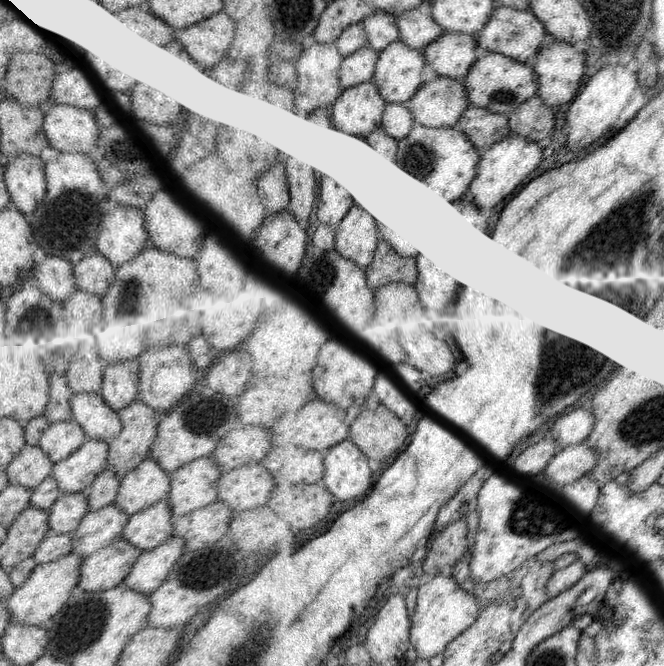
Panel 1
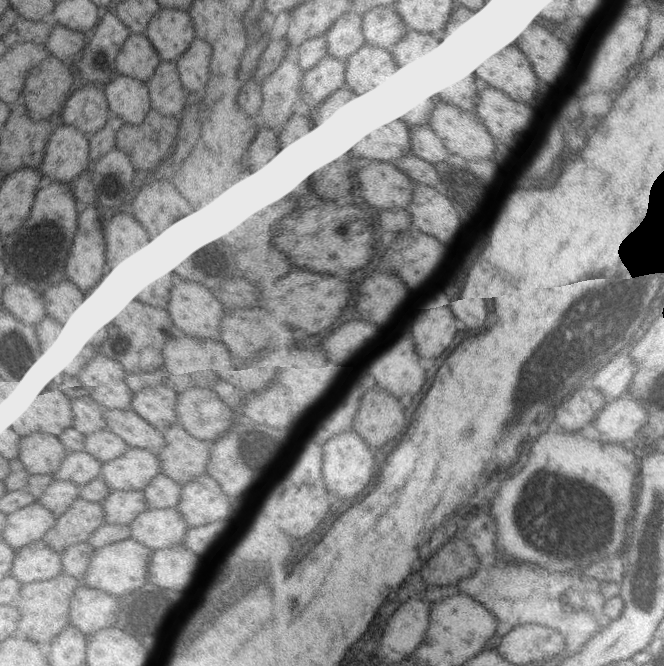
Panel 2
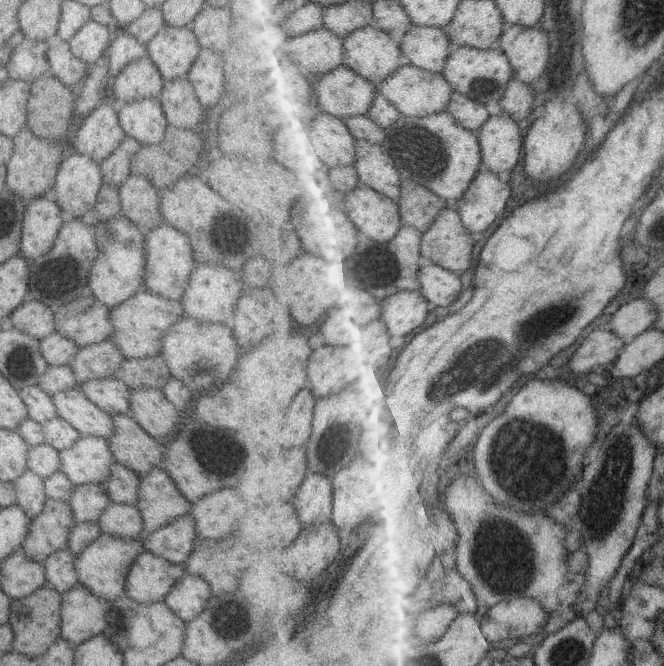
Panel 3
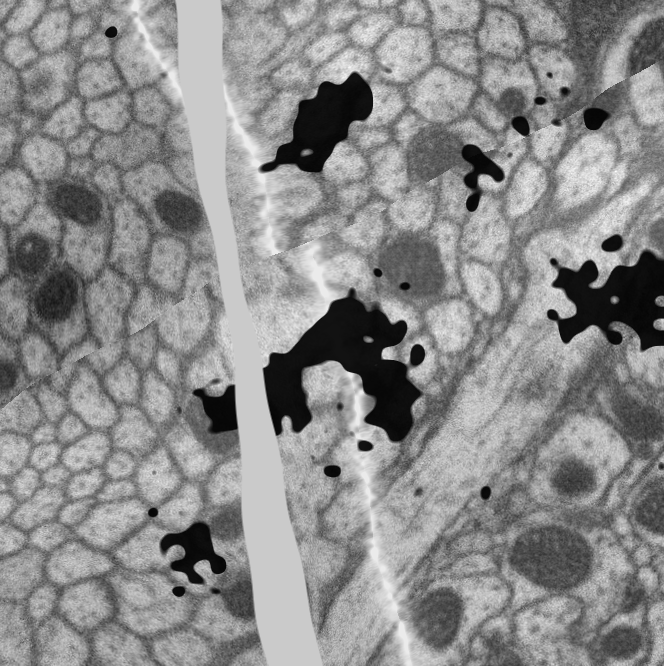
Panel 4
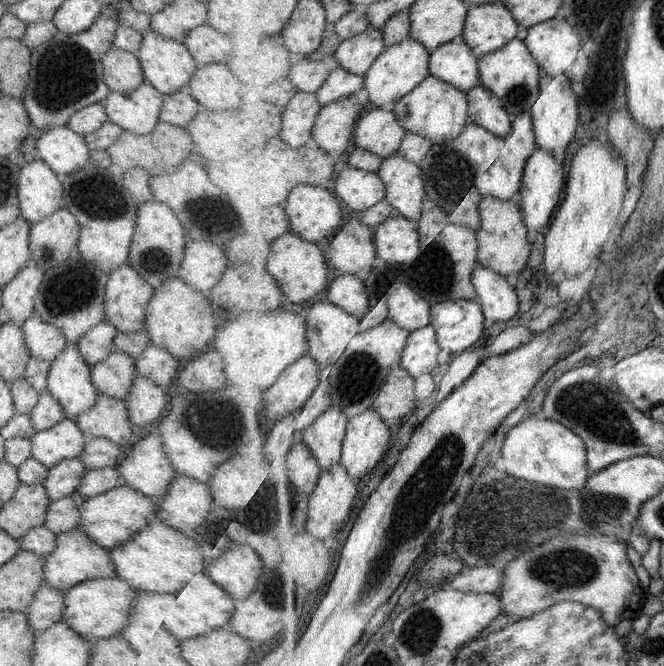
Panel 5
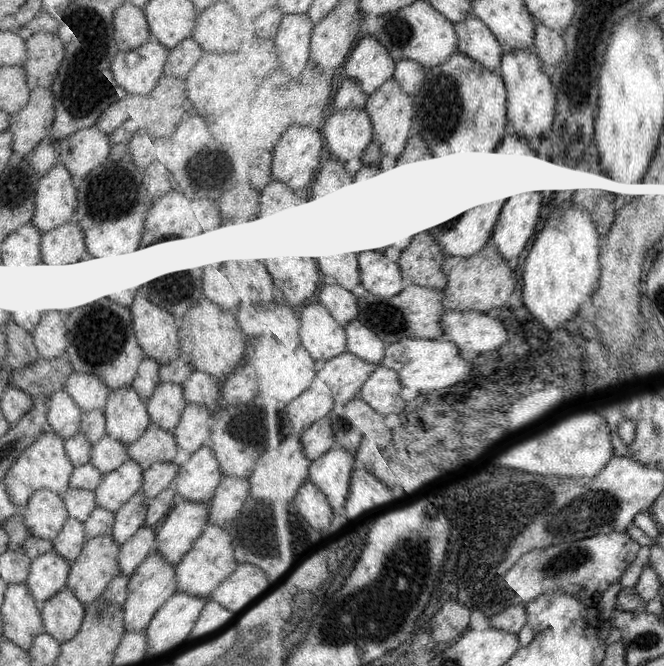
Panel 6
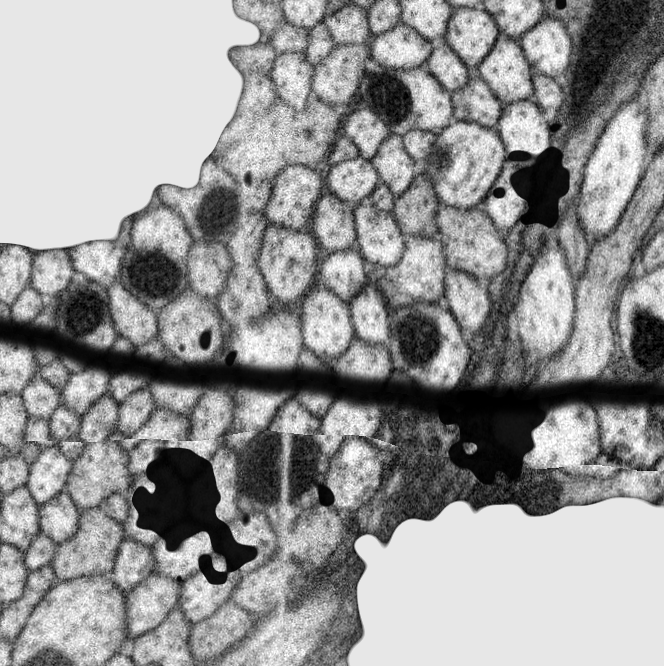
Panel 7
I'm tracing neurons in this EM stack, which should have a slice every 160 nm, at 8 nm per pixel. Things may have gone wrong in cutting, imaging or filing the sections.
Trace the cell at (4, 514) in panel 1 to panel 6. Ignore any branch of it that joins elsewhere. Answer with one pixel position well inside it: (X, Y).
(71, 540)

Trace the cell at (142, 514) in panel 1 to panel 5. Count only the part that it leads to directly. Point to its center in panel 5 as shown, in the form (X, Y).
(186, 502)

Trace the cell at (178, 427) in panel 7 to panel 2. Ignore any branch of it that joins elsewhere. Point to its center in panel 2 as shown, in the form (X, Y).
(118, 567)

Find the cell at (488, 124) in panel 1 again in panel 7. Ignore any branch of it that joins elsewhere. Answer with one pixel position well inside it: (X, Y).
(477, 103)

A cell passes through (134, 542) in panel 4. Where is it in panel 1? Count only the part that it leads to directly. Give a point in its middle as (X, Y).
(104, 569)

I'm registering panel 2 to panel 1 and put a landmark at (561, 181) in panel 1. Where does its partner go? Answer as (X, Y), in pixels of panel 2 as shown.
(533, 195)

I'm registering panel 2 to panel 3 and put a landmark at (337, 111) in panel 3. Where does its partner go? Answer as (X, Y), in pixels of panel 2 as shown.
(377, 154)

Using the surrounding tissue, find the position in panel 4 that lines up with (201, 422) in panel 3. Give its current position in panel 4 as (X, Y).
(189, 401)

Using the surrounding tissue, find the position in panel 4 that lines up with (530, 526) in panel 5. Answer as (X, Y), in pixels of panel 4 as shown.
(552, 519)

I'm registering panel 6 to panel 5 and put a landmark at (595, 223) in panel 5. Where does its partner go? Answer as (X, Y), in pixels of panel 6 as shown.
(565, 243)

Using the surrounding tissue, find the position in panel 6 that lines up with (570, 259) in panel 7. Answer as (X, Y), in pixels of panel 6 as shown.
(591, 253)

